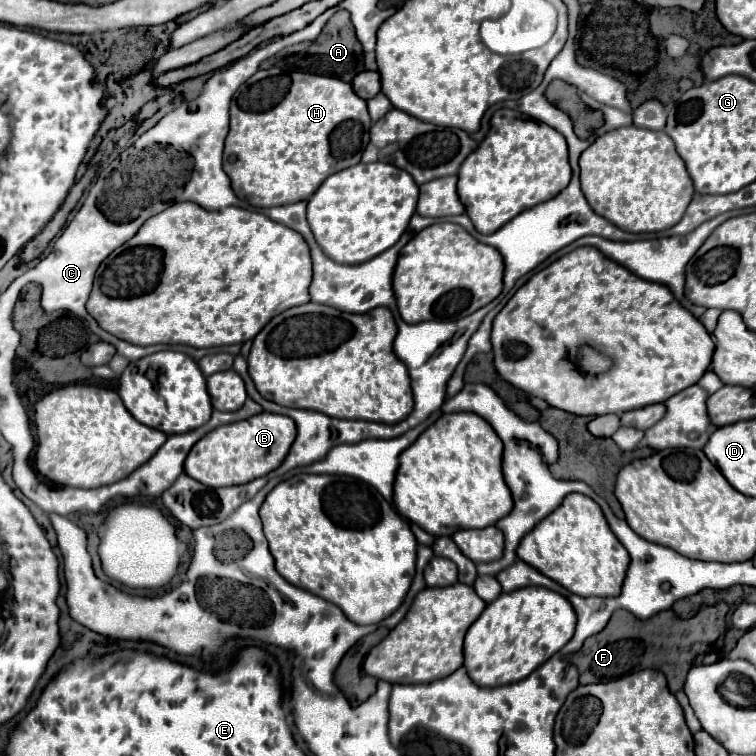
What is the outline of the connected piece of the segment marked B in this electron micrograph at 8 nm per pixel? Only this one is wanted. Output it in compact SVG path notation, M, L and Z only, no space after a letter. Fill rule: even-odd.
M262 412L252 416L250 420L232 422L208 432L188 454L184 470L194 480L212 488L246 484L254 478L266 476L268 472L276 470L288 456L294 440L296 440L296 424L292 422L292 418Z

